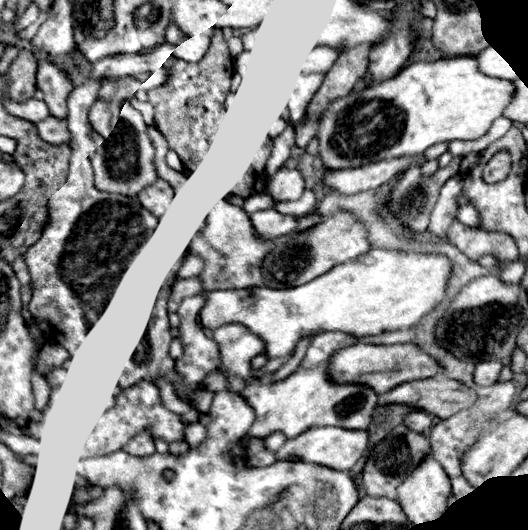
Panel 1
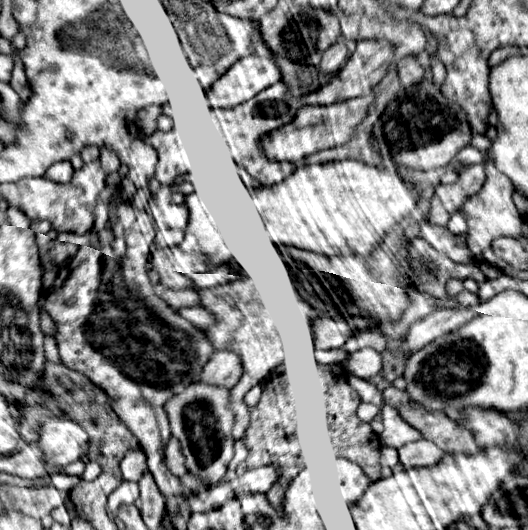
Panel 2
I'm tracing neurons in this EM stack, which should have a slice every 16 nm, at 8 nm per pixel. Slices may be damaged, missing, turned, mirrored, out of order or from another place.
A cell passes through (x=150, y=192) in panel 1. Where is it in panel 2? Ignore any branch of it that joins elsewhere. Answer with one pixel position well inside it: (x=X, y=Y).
(x=226, y=369)

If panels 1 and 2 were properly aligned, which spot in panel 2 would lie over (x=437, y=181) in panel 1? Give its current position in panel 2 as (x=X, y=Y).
(x=454, y=270)

